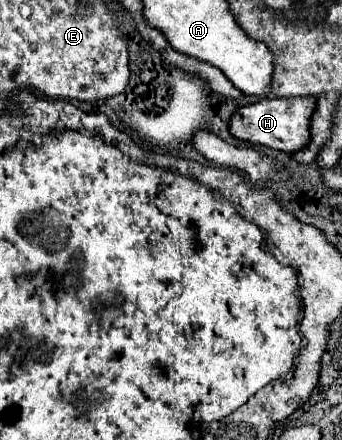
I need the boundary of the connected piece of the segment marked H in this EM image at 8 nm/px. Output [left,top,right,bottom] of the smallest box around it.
[229,97,315,153]

